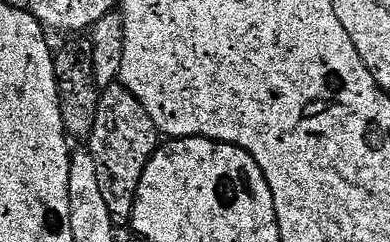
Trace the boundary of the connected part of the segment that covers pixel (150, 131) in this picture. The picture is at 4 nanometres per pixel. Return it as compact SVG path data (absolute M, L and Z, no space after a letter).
M120 83L105 86L99 92L98 103L92 114L90 132L88 134L88 148L92 159L96 163L96 179L100 179L100 191L104 194L104 203L116 223L129 222L132 211L134 210L134 200L138 194L138 184L144 175L144 167L149 163L150 157L160 144L160 134L148 111Z

